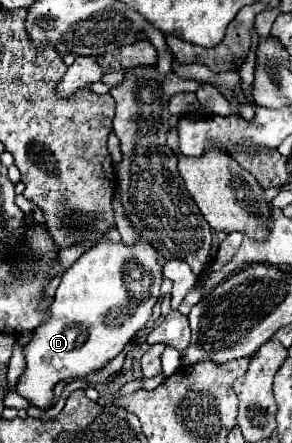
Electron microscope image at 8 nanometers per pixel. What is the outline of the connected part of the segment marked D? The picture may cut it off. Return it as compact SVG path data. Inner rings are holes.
M142 237L132 245L124 241L100 239L92 249L88 249L78 261L74 261L60 277L60 285L50 305L50 321L36 329L32 341L26 345L26 371L18 379L18 393L26 397L32 405L40 409L52 407L52 389L58 381L70 377L84 377L90 371L102 369L110 359L114 359L134 335L150 321L152 307L158 301L162 285L162 263L158 261L158 251Z

